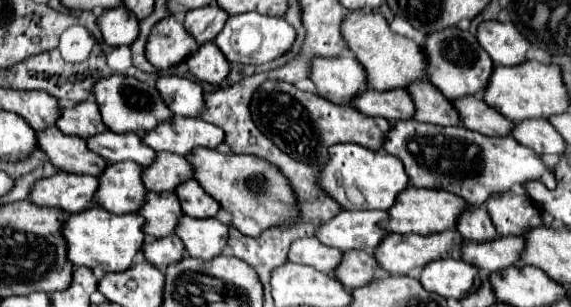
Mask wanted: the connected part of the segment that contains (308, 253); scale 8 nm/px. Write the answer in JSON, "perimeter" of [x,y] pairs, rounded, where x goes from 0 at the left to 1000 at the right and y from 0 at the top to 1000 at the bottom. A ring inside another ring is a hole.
{"perimeter":[[[531,772],[531,779],[520,779],[517,792],[510,792],[503,837],[510,857],[541,863],[562,889],[583,889],[587,870],[597,857],[594,811],[580,811],[548,772]]]}

